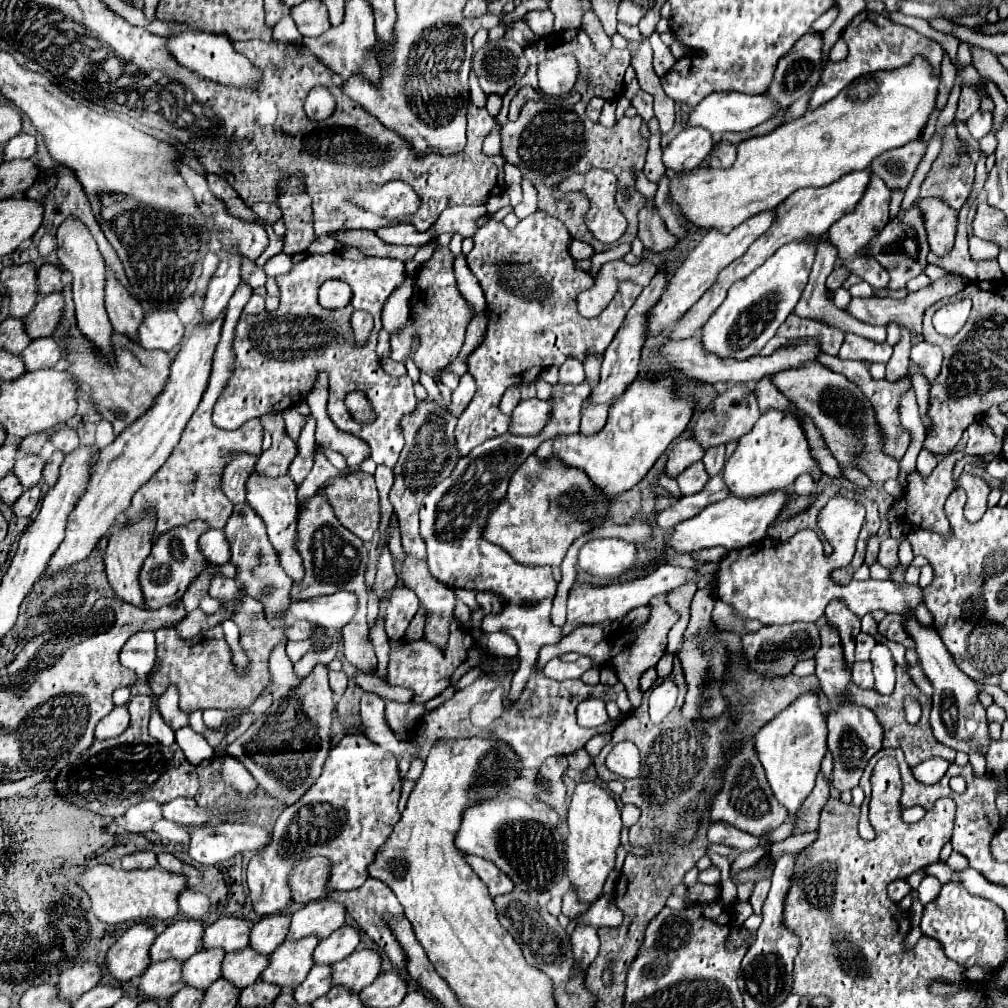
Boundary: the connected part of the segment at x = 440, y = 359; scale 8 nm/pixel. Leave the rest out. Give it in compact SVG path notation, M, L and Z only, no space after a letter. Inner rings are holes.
M436 245L434 255L424 261L416 273L414 295L410 299L410 319L398 333L392 333L390 337L390 359L406 361L408 357L412 357L416 367L433 378L440 369L444 369L450 361L458 357L464 343L466 327L470 323L470 307L456 289L452 263L454 257L448 247ZM416 341L418 345L416 349L412 349Z

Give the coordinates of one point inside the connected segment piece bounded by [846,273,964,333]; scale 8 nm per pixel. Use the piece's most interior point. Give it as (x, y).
(907, 312)

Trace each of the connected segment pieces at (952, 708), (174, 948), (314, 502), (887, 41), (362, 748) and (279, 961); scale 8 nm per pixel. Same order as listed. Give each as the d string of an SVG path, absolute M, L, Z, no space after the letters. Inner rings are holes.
M912 613L904 617L906 617L906 629L916 641L920 667L934 687L934 697L932 697L934 705L930 713L930 725L932 725L934 737L956 751L986 753L988 721L986 721L986 709L978 701L978 685L964 671L958 669L954 657L944 649L944 643L934 627L922 627Z
M186 919L186 921L176 921L168 925L154 941L150 947L150 961L166 961L166 959L176 959L176 961L186 961L194 953L198 953L200 947L200 935L204 933L204 927L200 921Z
M320 491L304 501L300 519L298 519L298 549L304 559L304 583L292 587L292 599L310 599L316 595L336 593L340 589L354 591L360 597L360 605L366 605L366 585L364 585L364 571L368 563L368 549L366 545L334 515L332 505L328 503L326 495Z
M862 11L844 29L842 39L848 43L850 53L842 61L828 61L826 63L826 69L822 73L822 81L812 91L808 109L816 109L816 107L824 105L826 101L834 99L856 77L872 73L872 71L878 71L878 69L898 69L900 65L906 65L914 55L924 55L932 63L932 67L936 69L936 73L940 73L940 61L942 61L942 55L944 55L944 49L940 47L940 43L936 43L936 41L932 41L932 39L916 33L910 27L904 27L904 25L898 25L898 23L890 21L882 13Z
M362 733L344 735L338 741L338 745L332 747L316 785L312 785L312 789L300 801L296 801L296 805L290 805L280 813L280 817L274 823L270 845L256 853L248 863L248 889L256 915L278 915L284 913L294 903L292 889L288 885L290 871L306 857L324 855L332 861L328 881L328 889L332 891L350 891L364 885L364 881L368 879L368 865L374 861L376 851L384 845L384 841L390 837L394 825L400 819L398 813L400 789L402 777L398 773L398 763L392 757L392 753L382 751Z
M304 937L300 941L284 941L272 955L268 967L260 979L282 989L296 989L308 975L312 963L312 951L318 945L316 937Z

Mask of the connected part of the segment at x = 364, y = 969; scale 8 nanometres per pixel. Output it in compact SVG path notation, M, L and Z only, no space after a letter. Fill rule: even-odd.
M360 949L332 965L332 985L358 993L380 973L380 955L372 949Z

